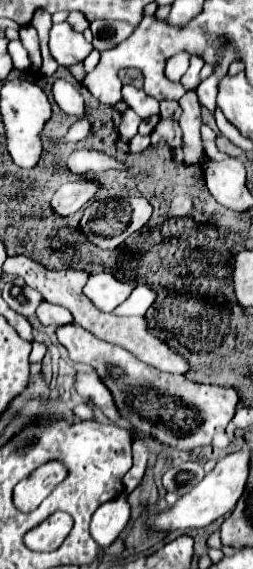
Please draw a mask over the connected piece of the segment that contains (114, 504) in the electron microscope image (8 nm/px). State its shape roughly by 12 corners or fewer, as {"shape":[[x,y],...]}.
{"shape":[[127,493],[96,509],[90,534],[109,546],[130,519]]}

